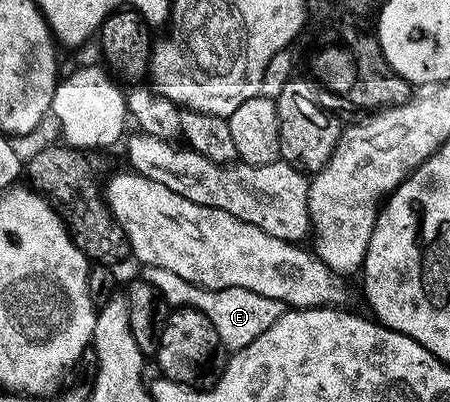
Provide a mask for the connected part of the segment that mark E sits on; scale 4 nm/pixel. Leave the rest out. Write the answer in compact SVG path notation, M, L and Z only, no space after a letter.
M145 266L143 276L151 284L155 284L155 288L159 288L163 300L170 307L190 306L203 312L203 316L207 316L207 320L215 324L215 332L219 332L221 345L229 352L242 350L244 346L251 344L251 340L255 340L255 336L263 336L263 332L267 332L267 328L271 328L271 324L275 324L275 320L279 320L279 316L283 316L287 309L285 303L259 296L259 292L251 292L247 288L208 290L196 286L183 280L183 276L175 276L175 272L167 272L167 268Z

